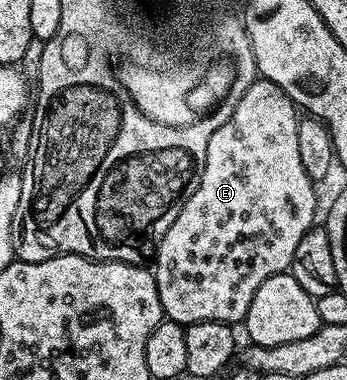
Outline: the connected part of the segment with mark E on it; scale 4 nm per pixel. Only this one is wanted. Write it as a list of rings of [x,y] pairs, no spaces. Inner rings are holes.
[[[256,79],[253,87],[249,87],[249,91],[241,95],[233,115],[229,115],[229,119],[225,119],[225,123],[221,123],[221,127],[213,131],[205,155],[205,171],[201,175],[201,183],[197,191],[189,195],[189,203],[181,207],[181,215],[173,219],[173,227],[165,231],[153,258],[157,295],[161,299],[161,307],[166,320],[176,321],[178,325],[184,327],[202,321],[236,323],[235,321],[241,320],[247,313],[248,338],[246,340],[252,345],[261,347],[277,347],[277,343],[294,343],[296,339],[309,339],[309,335],[319,330],[321,322],[317,315],[315,298],[308,295],[305,287],[301,287],[301,283],[297,283],[297,279],[293,279],[288,272],[293,263],[293,251],[297,251],[297,243],[301,243],[301,235],[305,235],[305,231],[309,231],[316,224],[315,189],[317,185],[305,171],[305,166],[301,164],[301,154],[297,151],[297,127],[300,120],[296,105],[289,99],[289,95],[285,95],[285,91],[281,91],[281,87],[277,87],[272,81]]]

